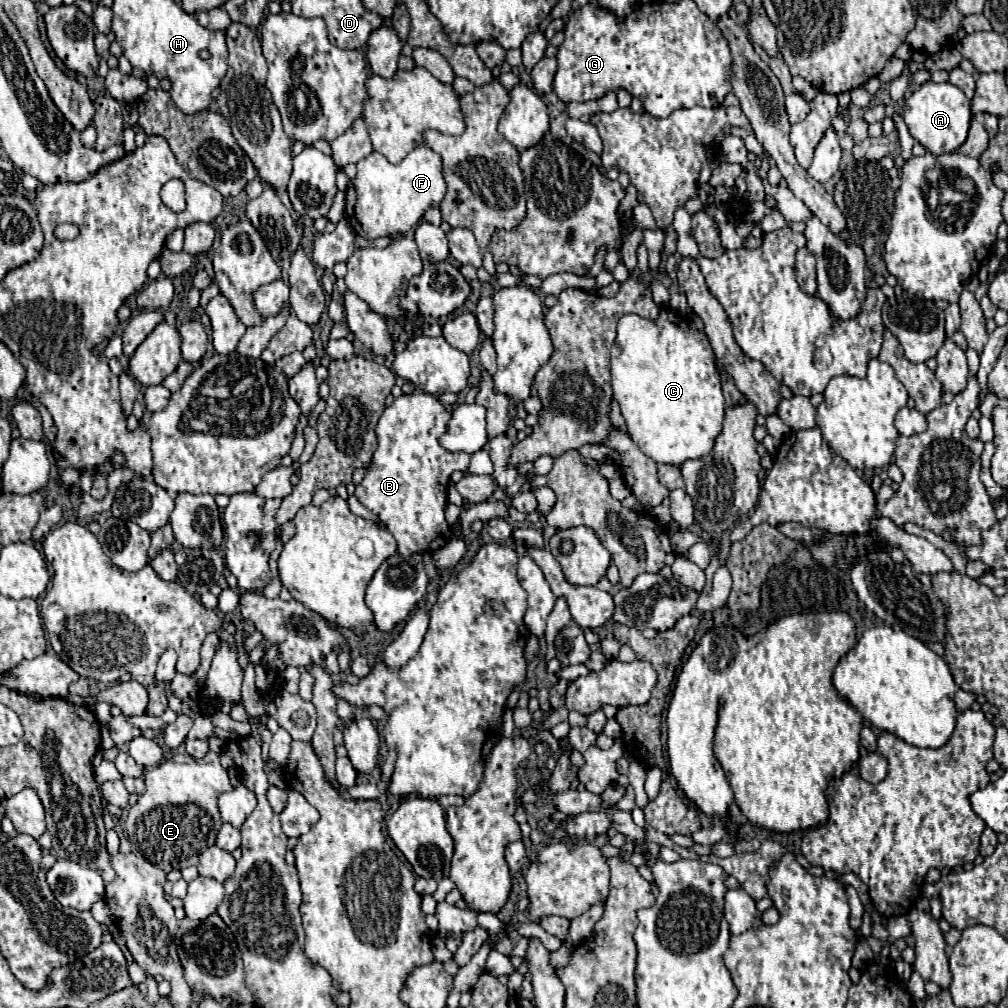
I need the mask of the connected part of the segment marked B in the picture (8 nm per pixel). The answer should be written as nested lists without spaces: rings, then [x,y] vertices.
[[[418,392],[418,394],[402,394],[394,398],[390,406],[382,412],[376,434],[378,434],[378,448],[374,452],[372,464],[364,476],[364,480],[356,486],[354,496],[362,506],[372,510],[384,524],[390,534],[394,534],[398,542],[398,552],[408,558],[414,552],[434,552],[444,542],[448,542],[454,532],[444,520],[444,508],[446,508],[446,490],[448,490],[448,480],[454,470],[468,470],[470,456],[466,452],[448,452],[442,448],[440,438],[448,428],[452,414],[440,404],[440,400],[432,394]]]

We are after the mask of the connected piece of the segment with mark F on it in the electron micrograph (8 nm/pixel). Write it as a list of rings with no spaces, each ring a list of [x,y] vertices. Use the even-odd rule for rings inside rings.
[[[424,144],[414,148],[400,164],[390,164],[382,154],[372,152],[356,168],[358,174],[346,194],[346,220],[356,234],[370,240],[410,232],[418,226],[424,210],[438,206],[446,194],[440,156]]]

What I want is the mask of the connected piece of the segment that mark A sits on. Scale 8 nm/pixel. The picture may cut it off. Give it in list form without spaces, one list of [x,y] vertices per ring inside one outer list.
[[[926,82],[906,98],[902,118],[904,118],[912,138],[918,140],[930,154],[934,154],[934,156],[952,154],[964,144],[964,140],[968,136],[968,128],[970,128],[970,120],[972,120],[970,100],[964,96],[964,92],[960,88],[952,86],[950,82],[944,82],[944,84]]]

